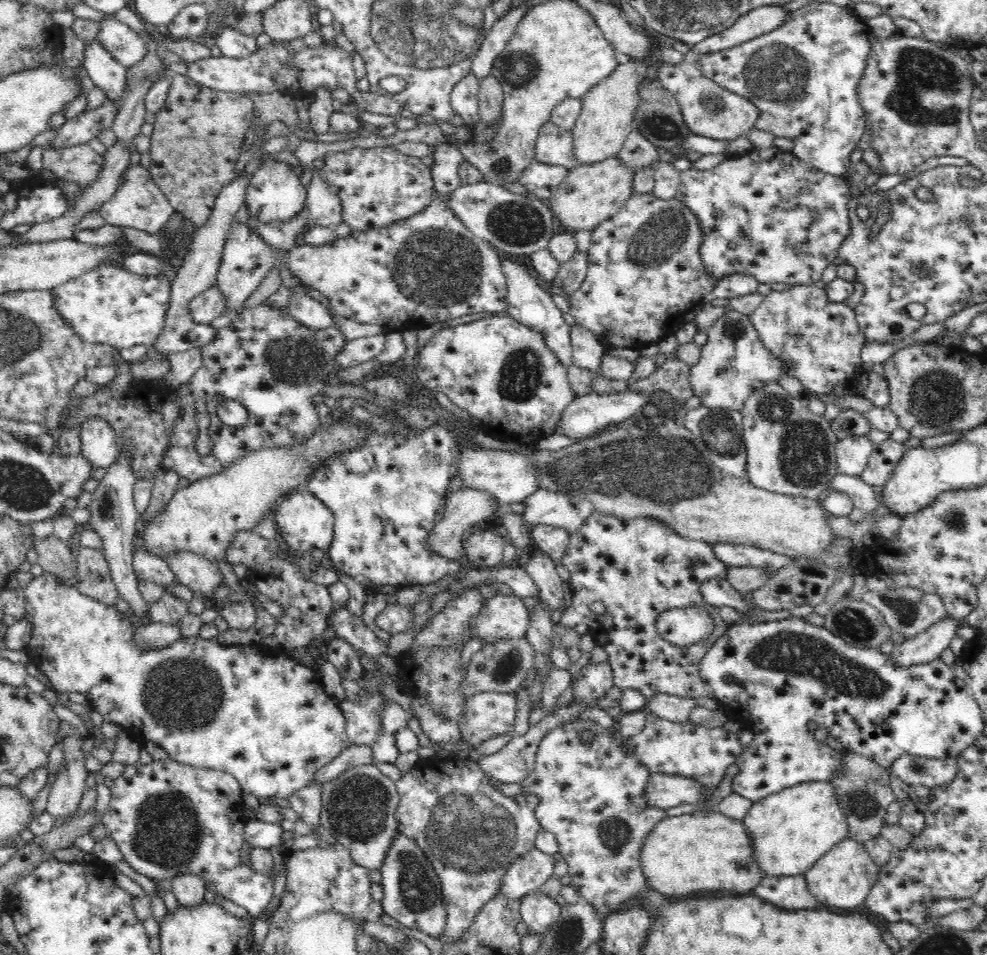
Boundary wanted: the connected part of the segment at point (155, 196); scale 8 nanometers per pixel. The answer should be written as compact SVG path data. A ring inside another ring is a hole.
M135 160L124 172L121 182L112 198L97 210L107 222L114 226L129 226L156 236L164 224L175 213L174 207L154 182L150 170Z

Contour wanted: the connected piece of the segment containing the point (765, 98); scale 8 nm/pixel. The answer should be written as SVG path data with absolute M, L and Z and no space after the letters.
M814 1L797 11L790 12L789 18L785 19L785 22L782 23L780 27L777 27L776 30L769 31L769 33L765 35L757 35L756 38L749 39L748 42L743 42L731 49L704 54L699 59L698 63L700 70L703 71L704 77L711 79L726 90L748 99L756 106L756 109L760 111L760 118L758 118L756 122L757 130L772 133L775 138L786 138L790 140L794 144L792 153L800 161L806 162L813 168L827 174L832 174L833 176L845 177L851 166L850 156L852 152L857 150L856 145L860 142L866 129L866 116L863 112L863 108L860 107L859 104L858 86L860 77L863 76L864 68L867 66L868 53L871 52L870 32L870 27L866 26L858 15L852 15L850 11L846 12L844 7L836 4Z

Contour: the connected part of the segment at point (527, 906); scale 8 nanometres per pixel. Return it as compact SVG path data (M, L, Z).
M542 891L528 893L522 898L521 917L534 934L545 935L560 915L561 906L556 899Z

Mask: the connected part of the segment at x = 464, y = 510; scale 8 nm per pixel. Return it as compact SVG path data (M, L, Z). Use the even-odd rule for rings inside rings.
M462 488L450 493L446 501L442 521L437 522L429 536L429 548L446 558L463 562L465 557L464 543L461 540L462 533L484 521L487 524L496 522L496 514L500 508L500 502L489 493L481 490Z

